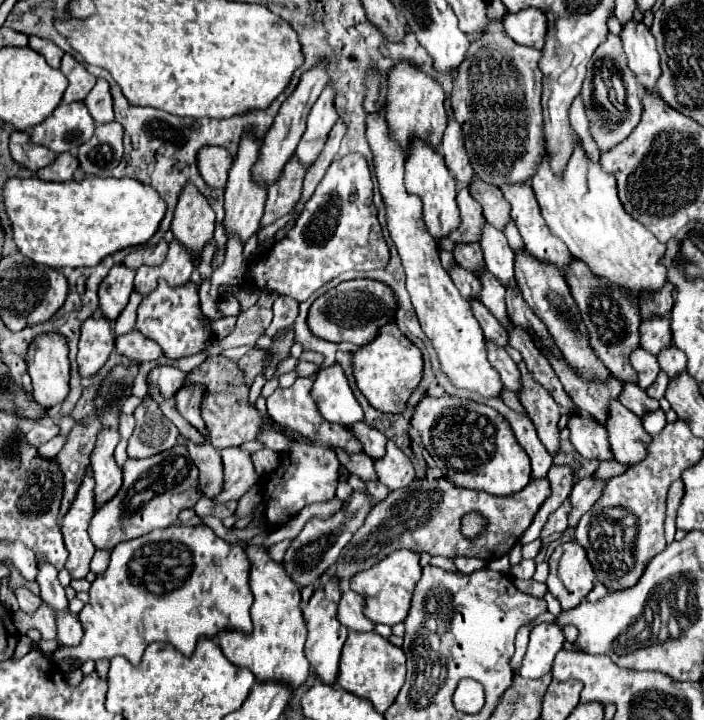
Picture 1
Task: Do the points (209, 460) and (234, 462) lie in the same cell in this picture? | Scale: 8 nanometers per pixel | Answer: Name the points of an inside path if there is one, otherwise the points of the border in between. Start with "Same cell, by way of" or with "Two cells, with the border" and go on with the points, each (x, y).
Two cells, with the border (212, 499), (215, 498), (217, 494), (219, 494), (223, 485), (224, 466), (222, 463), (222, 458), (219, 450)

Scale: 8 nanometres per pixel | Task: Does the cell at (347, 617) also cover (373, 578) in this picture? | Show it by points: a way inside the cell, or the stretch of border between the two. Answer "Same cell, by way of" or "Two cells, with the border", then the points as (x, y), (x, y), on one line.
Two cells, with the border (348, 585), (351, 590), (357, 591), (361, 596), (363, 596), (363, 598), (365, 599), (365, 616), (369, 618), (369, 620), (372, 620), (376, 625)

